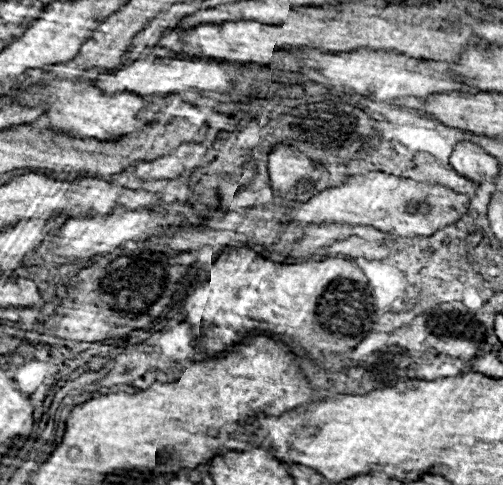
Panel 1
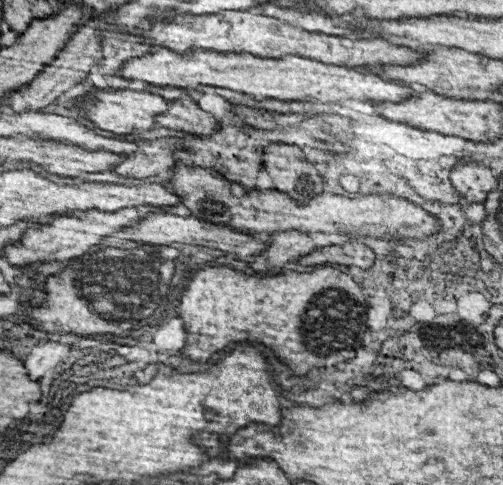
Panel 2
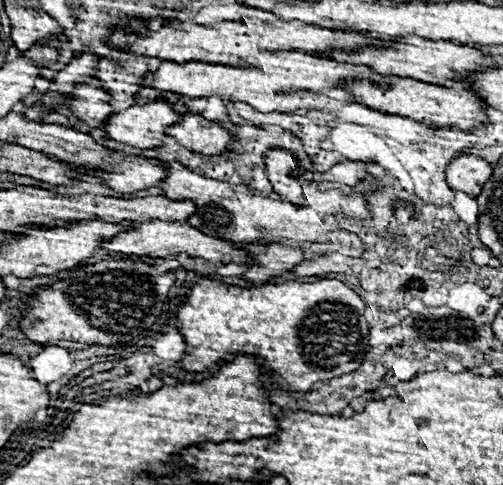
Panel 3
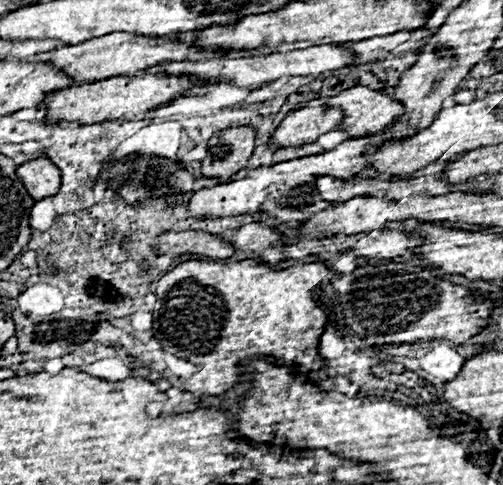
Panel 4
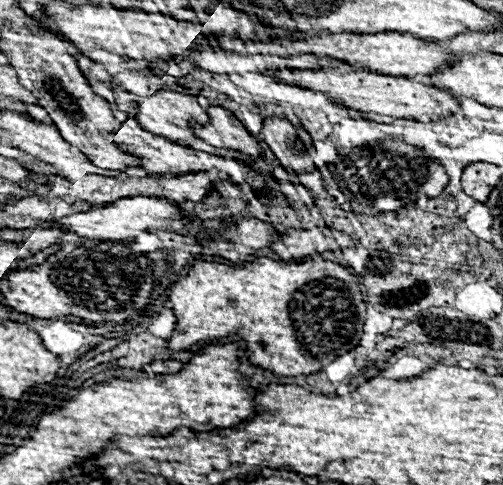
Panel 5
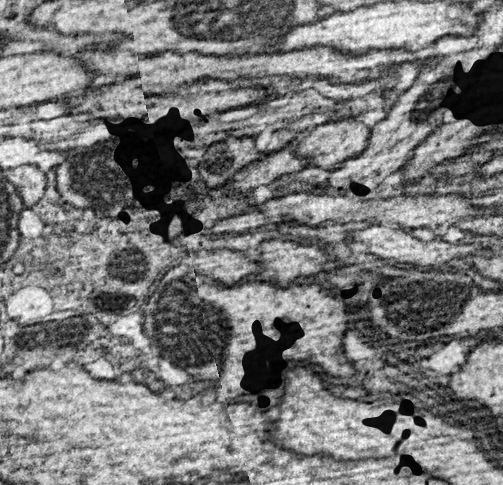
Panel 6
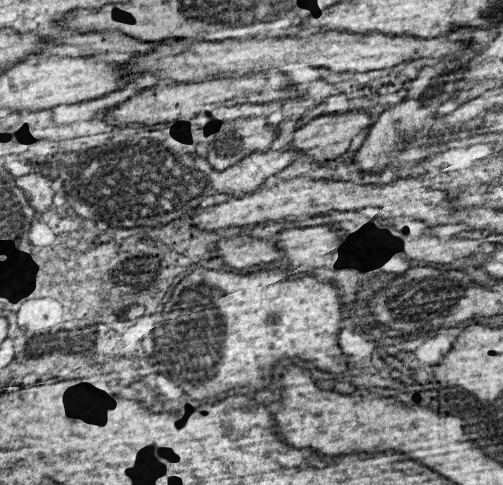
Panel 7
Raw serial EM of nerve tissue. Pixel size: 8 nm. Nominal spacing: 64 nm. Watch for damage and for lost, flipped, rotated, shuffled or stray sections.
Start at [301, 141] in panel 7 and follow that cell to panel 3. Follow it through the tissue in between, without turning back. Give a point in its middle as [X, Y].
[145, 126]

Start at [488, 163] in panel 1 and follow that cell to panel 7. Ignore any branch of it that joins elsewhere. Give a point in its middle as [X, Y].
[37, 189]

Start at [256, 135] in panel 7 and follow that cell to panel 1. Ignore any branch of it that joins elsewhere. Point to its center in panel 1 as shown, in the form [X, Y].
[292, 177]

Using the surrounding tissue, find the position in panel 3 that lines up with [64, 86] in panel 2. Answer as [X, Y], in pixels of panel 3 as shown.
[68, 96]

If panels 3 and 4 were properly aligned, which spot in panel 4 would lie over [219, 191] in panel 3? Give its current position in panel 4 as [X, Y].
[297, 171]

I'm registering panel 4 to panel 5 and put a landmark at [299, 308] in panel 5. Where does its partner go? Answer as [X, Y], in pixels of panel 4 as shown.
[221, 310]

